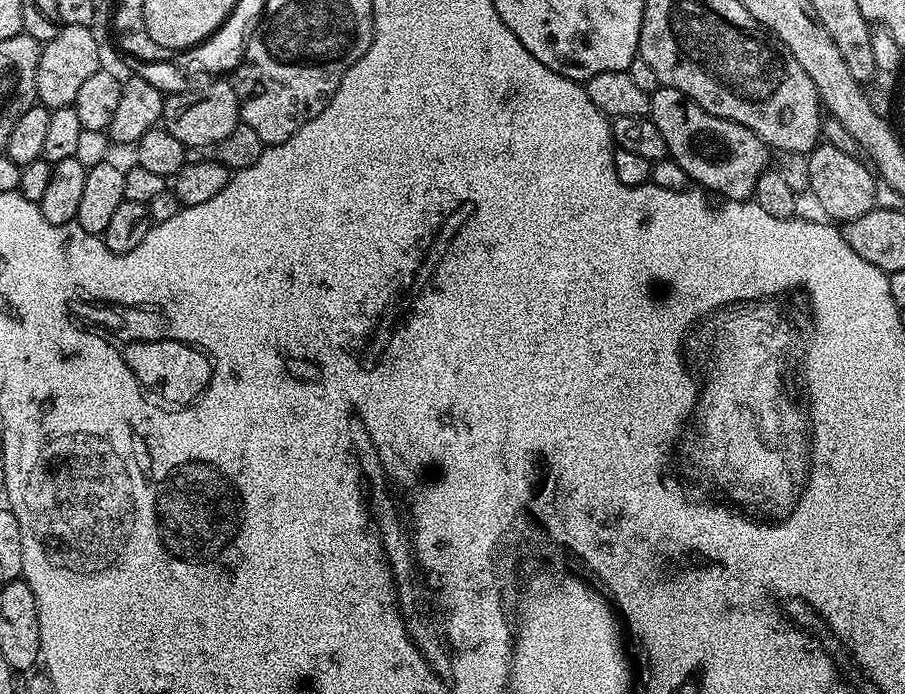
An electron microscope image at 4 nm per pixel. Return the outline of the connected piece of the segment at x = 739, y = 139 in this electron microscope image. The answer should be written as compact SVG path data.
M663 86L651 93L650 119L654 122L654 126L658 126L658 131L662 133L662 142L666 142L668 156L674 162L678 162L678 166L682 166L682 170L686 170L689 181L693 185L701 184L701 186L696 186L717 192L718 195L724 196L720 198L725 201L742 200L748 202L755 197L758 178L770 168L770 164L768 164L770 149L766 142L762 142L762 138L758 138L758 134L754 134L754 130L746 130L746 126L742 126L738 122L718 118L714 114L702 110L702 106L698 106L690 98L686 98L686 94Z

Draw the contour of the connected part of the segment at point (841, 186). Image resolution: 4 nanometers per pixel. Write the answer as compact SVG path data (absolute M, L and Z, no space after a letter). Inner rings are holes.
M827 142L817 143L816 147L807 153L807 158L810 174L808 192L820 203L820 208L828 215L825 217L829 221L847 222L854 218L862 218L862 214L876 207L878 180L873 169L863 159L842 154L842 150L830 146Z

